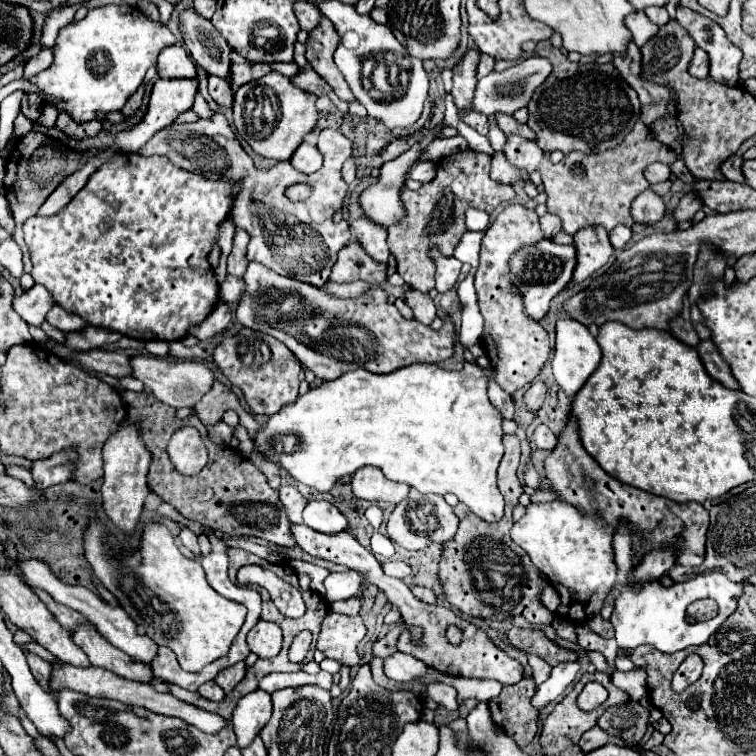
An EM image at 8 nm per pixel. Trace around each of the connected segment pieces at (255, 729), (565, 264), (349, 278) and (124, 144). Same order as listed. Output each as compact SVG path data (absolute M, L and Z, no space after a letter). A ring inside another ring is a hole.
M256 689L238 701L232 715L232 723L240 749L250 745L250 741L258 737L258 733L270 721L270 715L272 715L272 699L262 689Z
M544 239L536 245L522 247L518 253L514 253L510 265L512 265L512 283L518 285L520 293L524 295L526 313L532 319L540 321L548 313L550 301L570 283L576 265L576 249L572 245L558 245L552 239Z
M350 239L338 253L338 259L332 267L330 281L337 283L350 283L353 281L366 281L369 284L384 283L386 279L386 265L380 261L372 261L372 257L362 249L362 243Z
M196 77L194 79L158 79L156 85L154 85L154 89L152 89L152 95L150 95L148 113L144 115L144 119L136 127L118 133L116 147L120 151L124 151L124 153L136 153L156 131L172 125L178 115L182 115L188 109L192 109L196 93L198 93L198 79Z

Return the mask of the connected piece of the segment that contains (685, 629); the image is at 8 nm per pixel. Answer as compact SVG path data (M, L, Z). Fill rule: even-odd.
M632 571L622 583L622 593L614 601L614 611L610 623L616 631L616 641L620 649L634 649L638 645L652 645L662 653L676 653L688 647L698 647L706 643L734 613L738 607L738 597L747 582L732 583L722 573L704 573L692 577L684 583L674 583L664 587L660 579L636 579ZM698 599L716 599L720 605L720 615L710 621L697 621L694 625L686 623L686 607Z

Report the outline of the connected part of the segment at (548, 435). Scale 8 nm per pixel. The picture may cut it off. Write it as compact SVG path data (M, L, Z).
M538 425L534 435L532 435L532 441L538 445L538 449L546 449L546 451L552 451L556 449L556 441L558 437L546 427L546 425Z

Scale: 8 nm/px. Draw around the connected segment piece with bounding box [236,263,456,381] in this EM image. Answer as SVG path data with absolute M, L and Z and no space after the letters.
M260 263L248 265L244 273L244 283L246 289L236 307L236 321L248 329L268 333L278 341L286 343L286 347L298 357L302 367L310 369L322 381L334 381L342 373L354 371L358 367L364 367L374 373L392 373L414 363L440 363L454 355L456 329L452 321L444 321L444 325L438 331L418 323L416 319L406 321L404 317L400 317L398 309L388 303L388 293L384 289L370 287L364 295L356 299L338 299L322 287L282 277Z

